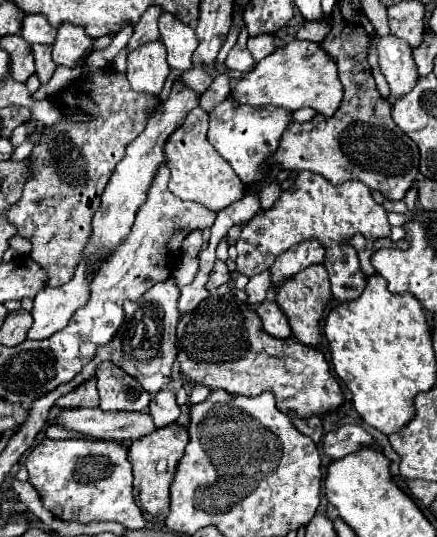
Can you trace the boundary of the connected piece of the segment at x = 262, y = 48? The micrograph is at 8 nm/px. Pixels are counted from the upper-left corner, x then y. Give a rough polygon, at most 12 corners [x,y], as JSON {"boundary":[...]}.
{"boundary":[[259,34],[247,40],[253,58],[273,54],[283,42],[271,34]]}

